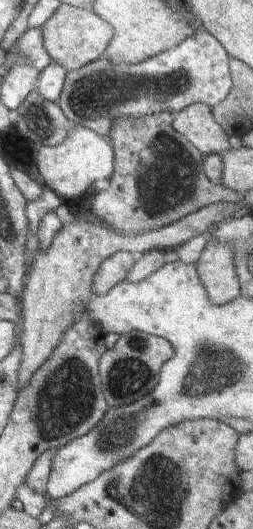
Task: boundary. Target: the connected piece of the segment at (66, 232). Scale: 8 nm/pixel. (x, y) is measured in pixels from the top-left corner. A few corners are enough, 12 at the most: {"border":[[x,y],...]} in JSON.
{"border":[[209,205],[166,227],[117,233],[64,222],[33,262],[17,392],[86,312],[117,251],[174,250],[235,215]]}

